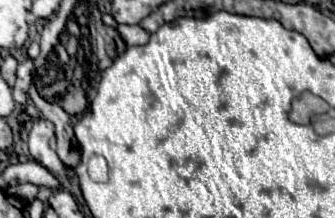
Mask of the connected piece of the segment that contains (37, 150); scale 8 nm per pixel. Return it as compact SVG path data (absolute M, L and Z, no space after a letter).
M47 119L33 121L29 129L29 137L27 137L27 147L29 147L29 155L37 163L41 163L43 167L47 167L59 177L69 177L71 169L67 169L55 153L55 129L51 121Z

